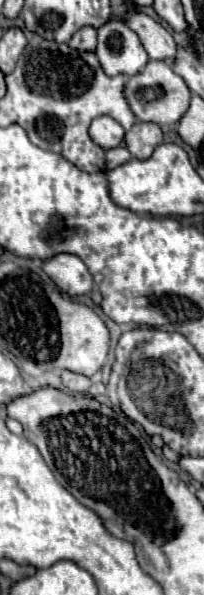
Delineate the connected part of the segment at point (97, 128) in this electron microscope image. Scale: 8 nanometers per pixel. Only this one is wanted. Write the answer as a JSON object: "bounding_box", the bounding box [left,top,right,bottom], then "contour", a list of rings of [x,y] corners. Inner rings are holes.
{"bounding_box":[89,116,125,150],"contour":[[[101,116],[101,118],[95,118],[89,126],[89,136],[91,140],[101,146],[103,150],[111,150],[111,148],[117,148],[123,144],[123,136],[125,136],[125,130],[121,128],[119,122],[115,122],[113,118],[107,118],[107,116]]]}

